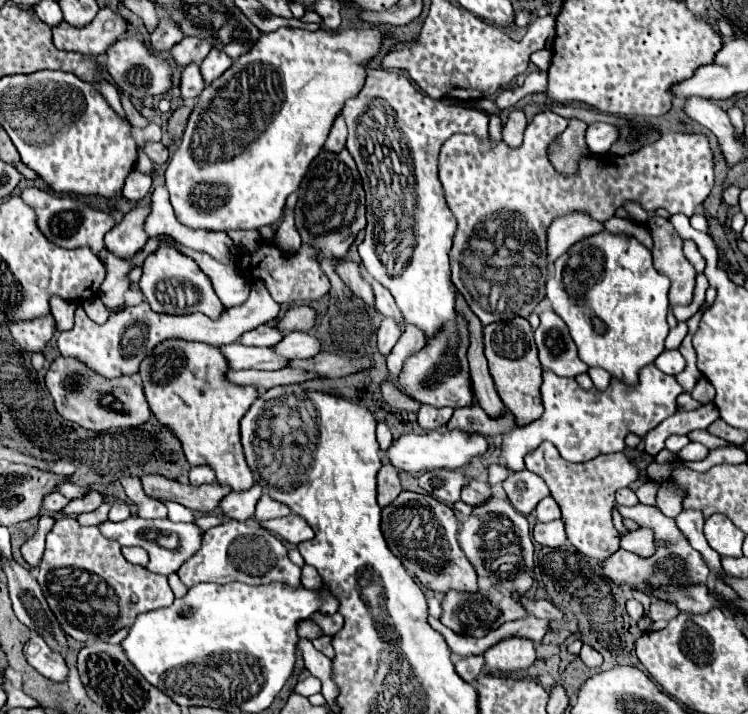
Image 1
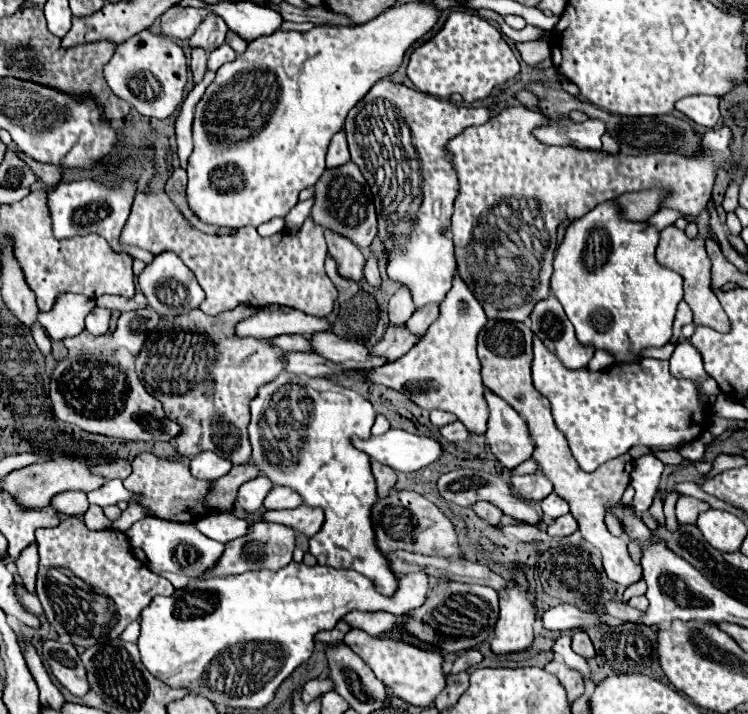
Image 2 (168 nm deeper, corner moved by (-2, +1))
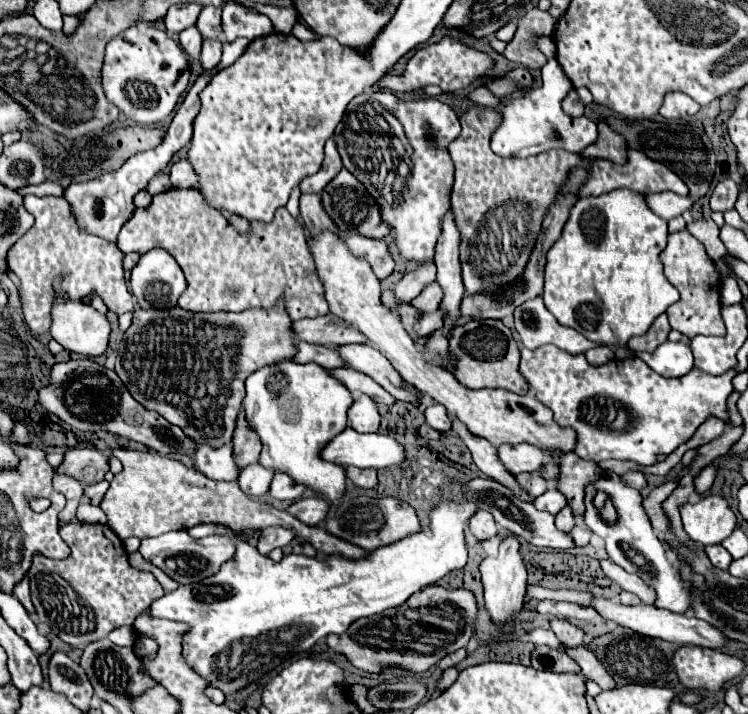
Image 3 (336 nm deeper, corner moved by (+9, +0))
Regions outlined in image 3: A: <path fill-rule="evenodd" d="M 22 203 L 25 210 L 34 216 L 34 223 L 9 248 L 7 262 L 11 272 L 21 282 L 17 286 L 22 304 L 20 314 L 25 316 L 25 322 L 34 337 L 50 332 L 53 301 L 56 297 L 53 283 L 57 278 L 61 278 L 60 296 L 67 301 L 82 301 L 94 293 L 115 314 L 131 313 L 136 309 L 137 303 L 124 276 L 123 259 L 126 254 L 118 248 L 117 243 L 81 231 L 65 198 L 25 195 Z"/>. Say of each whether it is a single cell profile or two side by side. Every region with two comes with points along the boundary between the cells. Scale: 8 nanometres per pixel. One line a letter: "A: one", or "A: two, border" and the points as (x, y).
A: one

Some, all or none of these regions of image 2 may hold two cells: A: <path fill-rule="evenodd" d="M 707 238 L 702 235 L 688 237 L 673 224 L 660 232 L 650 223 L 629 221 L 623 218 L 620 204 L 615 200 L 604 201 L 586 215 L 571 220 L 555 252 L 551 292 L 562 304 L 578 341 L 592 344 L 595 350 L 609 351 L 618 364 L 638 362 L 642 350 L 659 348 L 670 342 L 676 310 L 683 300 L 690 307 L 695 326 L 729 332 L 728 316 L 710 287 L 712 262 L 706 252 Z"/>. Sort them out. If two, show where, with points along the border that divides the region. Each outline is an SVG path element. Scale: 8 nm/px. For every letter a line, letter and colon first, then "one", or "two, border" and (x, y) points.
A: two, border (660, 232), (654, 256), (661, 264), (671, 268), (681, 277), (683, 299)

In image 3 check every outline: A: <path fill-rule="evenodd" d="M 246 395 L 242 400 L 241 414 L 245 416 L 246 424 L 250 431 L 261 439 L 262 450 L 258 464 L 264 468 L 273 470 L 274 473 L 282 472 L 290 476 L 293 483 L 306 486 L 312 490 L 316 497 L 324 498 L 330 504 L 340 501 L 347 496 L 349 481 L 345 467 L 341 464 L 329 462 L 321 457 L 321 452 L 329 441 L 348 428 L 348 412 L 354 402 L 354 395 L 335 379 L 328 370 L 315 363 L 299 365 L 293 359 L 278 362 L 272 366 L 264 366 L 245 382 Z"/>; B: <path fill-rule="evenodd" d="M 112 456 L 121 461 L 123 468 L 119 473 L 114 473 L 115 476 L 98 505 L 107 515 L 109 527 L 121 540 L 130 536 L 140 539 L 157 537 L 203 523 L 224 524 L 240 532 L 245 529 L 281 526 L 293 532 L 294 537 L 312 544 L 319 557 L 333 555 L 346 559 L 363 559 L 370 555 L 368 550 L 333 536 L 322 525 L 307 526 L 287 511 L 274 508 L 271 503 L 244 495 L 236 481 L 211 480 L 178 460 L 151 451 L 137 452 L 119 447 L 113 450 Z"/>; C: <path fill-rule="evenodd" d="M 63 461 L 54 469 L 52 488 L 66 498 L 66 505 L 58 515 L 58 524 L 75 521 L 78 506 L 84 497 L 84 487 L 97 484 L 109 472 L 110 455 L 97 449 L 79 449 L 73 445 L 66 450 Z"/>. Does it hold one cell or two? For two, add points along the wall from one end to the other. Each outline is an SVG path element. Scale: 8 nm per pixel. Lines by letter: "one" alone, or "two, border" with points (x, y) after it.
A: one
B: one
C: two, border (54, 475), (70, 476), (76, 479), (83, 487)

